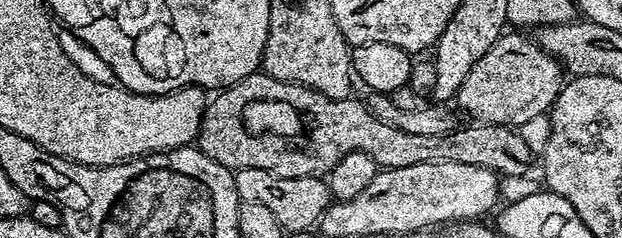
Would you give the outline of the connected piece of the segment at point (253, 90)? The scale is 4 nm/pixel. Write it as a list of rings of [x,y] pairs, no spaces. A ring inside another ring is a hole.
[[[257,73],[246,77],[242,81],[238,81],[232,87],[225,87],[219,93],[207,100],[204,108],[204,116],[200,122],[200,134],[196,136],[194,143],[200,152],[206,157],[210,157],[214,161],[218,161],[218,165],[228,168],[229,171],[235,173],[246,169],[266,169],[270,173],[274,173],[278,177],[310,177],[311,175],[318,175],[321,177],[327,176],[330,169],[334,169],[334,165],[338,165],[338,161],[342,161],[342,157],[346,157],[346,153],[354,153],[361,151],[366,153],[366,157],[374,157],[377,168],[387,169],[389,167],[405,167],[406,165],[418,165],[419,163],[437,163],[438,161],[458,161],[462,165],[478,165],[479,167],[486,167],[491,171],[496,172],[499,176],[510,175],[506,177],[518,177],[534,160],[534,154],[526,147],[526,142],[522,141],[519,130],[511,127],[503,127],[500,123],[481,123],[479,121],[473,122],[473,127],[464,127],[464,125],[457,126],[455,131],[449,131],[446,135],[423,135],[422,133],[406,133],[402,129],[398,129],[394,125],[390,125],[386,121],[382,121],[374,112],[367,102],[359,103],[356,97],[349,97],[347,99],[331,99],[322,93],[318,93],[312,87],[304,87],[300,83],[283,83],[274,77]]]

